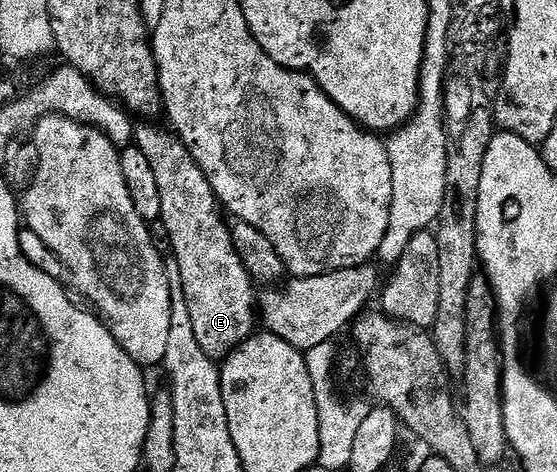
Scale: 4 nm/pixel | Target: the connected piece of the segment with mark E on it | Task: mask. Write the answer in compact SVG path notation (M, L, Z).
M160 123L137 124L134 129L134 145L146 155L146 160L154 171L154 180L158 182L158 196L162 199L159 224L164 225L168 232L168 241L172 244L170 257L178 263L178 275L182 275L182 291L186 295L186 304L190 307L194 335L208 357L223 359L257 332L258 289L242 259L238 259L238 251L234 251L234 239L228 230L228 221L202 167L198 167L190 151L171 128L156 124Z

